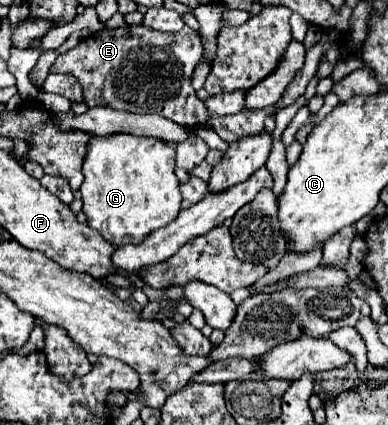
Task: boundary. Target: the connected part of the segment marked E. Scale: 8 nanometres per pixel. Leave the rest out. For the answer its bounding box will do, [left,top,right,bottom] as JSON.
[50,25,276,143]

